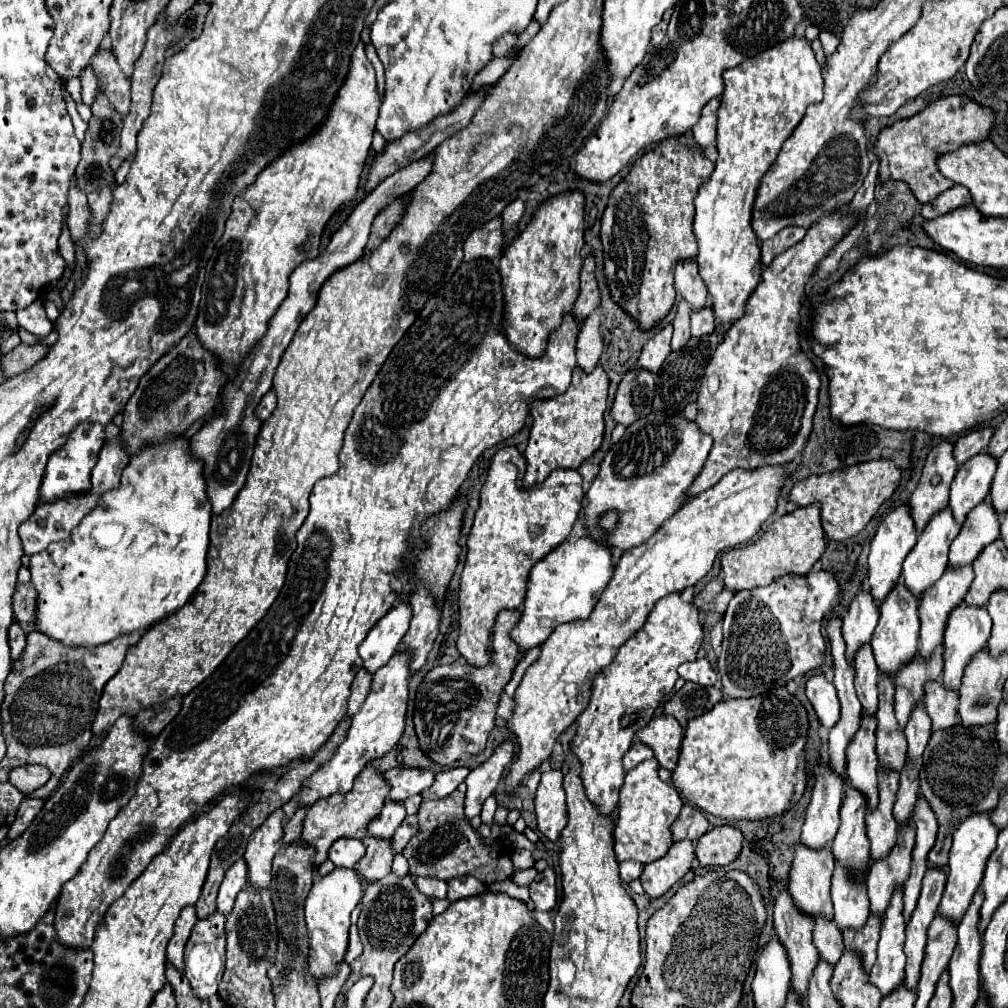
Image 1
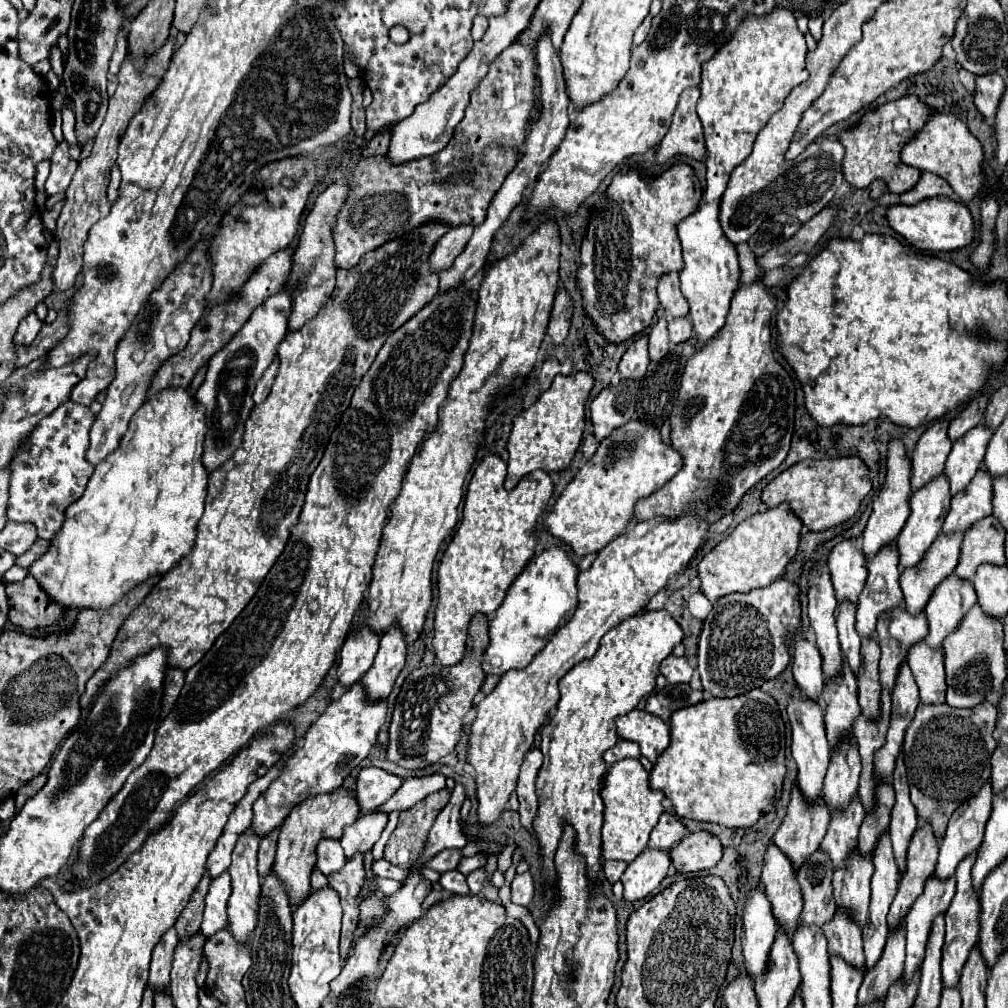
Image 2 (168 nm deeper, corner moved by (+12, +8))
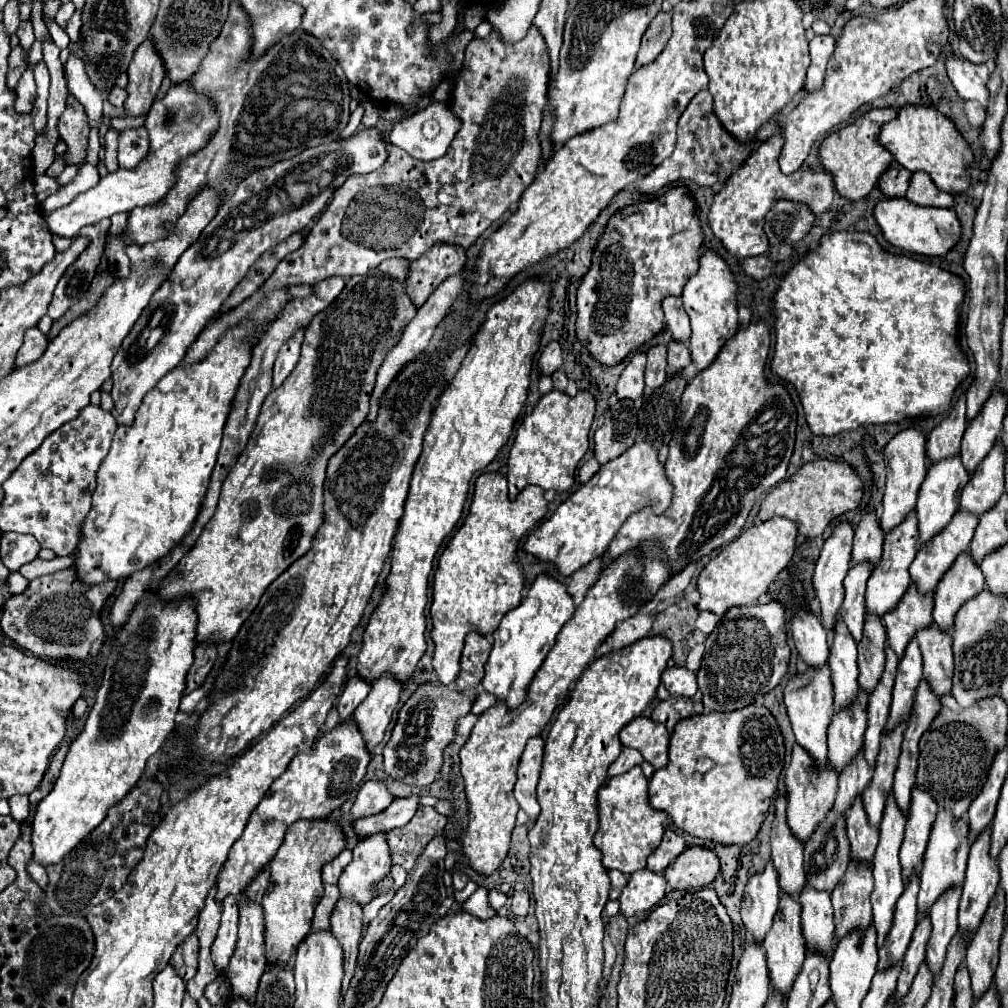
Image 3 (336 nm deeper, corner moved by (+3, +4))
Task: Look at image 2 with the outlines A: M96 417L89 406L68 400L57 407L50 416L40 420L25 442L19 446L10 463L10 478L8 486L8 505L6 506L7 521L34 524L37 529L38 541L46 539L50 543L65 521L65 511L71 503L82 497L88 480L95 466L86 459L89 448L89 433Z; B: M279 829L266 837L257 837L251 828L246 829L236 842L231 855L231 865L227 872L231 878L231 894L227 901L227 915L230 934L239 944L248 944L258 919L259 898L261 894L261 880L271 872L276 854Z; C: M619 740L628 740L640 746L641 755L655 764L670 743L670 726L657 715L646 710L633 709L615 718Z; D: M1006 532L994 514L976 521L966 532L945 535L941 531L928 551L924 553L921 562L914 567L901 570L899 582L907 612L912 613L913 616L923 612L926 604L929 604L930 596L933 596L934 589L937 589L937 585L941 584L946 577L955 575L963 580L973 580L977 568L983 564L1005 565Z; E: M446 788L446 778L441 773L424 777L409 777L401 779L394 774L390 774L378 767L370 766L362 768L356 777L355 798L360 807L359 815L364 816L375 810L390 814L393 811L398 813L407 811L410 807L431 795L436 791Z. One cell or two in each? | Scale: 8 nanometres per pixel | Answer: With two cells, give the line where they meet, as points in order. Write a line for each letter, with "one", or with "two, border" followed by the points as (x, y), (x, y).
A: one
B: two, border (261, 837), (256, 854), (257, 875), (261, 879)
C: one
D: two, border (965, 532), (961, 541), (958, 562), (952, 571), (953, 574)
E: two, border (403, 779), (390, 798), (376, 809)

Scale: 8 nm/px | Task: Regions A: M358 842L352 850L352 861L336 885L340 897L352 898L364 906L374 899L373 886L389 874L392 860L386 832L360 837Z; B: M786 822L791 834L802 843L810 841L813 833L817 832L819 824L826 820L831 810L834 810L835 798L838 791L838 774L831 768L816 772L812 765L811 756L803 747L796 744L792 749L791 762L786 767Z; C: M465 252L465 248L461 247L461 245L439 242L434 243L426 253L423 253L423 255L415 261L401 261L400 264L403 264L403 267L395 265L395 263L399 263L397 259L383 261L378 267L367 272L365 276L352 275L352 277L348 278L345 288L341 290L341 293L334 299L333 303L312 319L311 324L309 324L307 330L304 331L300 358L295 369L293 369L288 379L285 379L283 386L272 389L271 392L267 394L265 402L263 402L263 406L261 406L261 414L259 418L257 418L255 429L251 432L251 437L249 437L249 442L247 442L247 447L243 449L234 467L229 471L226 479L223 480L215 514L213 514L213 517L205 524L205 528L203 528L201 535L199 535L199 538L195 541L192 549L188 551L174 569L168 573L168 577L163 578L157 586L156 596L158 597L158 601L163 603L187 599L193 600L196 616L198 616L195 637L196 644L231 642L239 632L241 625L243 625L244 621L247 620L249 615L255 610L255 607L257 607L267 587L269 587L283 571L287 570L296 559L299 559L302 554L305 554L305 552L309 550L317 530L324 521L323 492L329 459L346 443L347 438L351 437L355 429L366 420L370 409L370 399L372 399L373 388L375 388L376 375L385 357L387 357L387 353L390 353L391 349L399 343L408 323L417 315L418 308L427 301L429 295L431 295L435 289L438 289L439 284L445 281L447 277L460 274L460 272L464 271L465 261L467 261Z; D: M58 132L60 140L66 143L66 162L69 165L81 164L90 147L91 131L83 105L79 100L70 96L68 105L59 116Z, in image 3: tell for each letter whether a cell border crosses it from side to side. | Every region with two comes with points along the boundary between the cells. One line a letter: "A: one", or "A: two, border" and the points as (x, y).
A: one
B: one
C: two, border (412, 262), (408, 266), (405, 288), (417, 308)
D: one

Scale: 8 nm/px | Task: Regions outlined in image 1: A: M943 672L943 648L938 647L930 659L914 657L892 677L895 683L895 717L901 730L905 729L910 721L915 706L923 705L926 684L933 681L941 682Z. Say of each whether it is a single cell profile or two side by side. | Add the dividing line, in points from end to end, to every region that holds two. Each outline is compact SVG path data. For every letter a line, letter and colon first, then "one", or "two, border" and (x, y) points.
A: one

